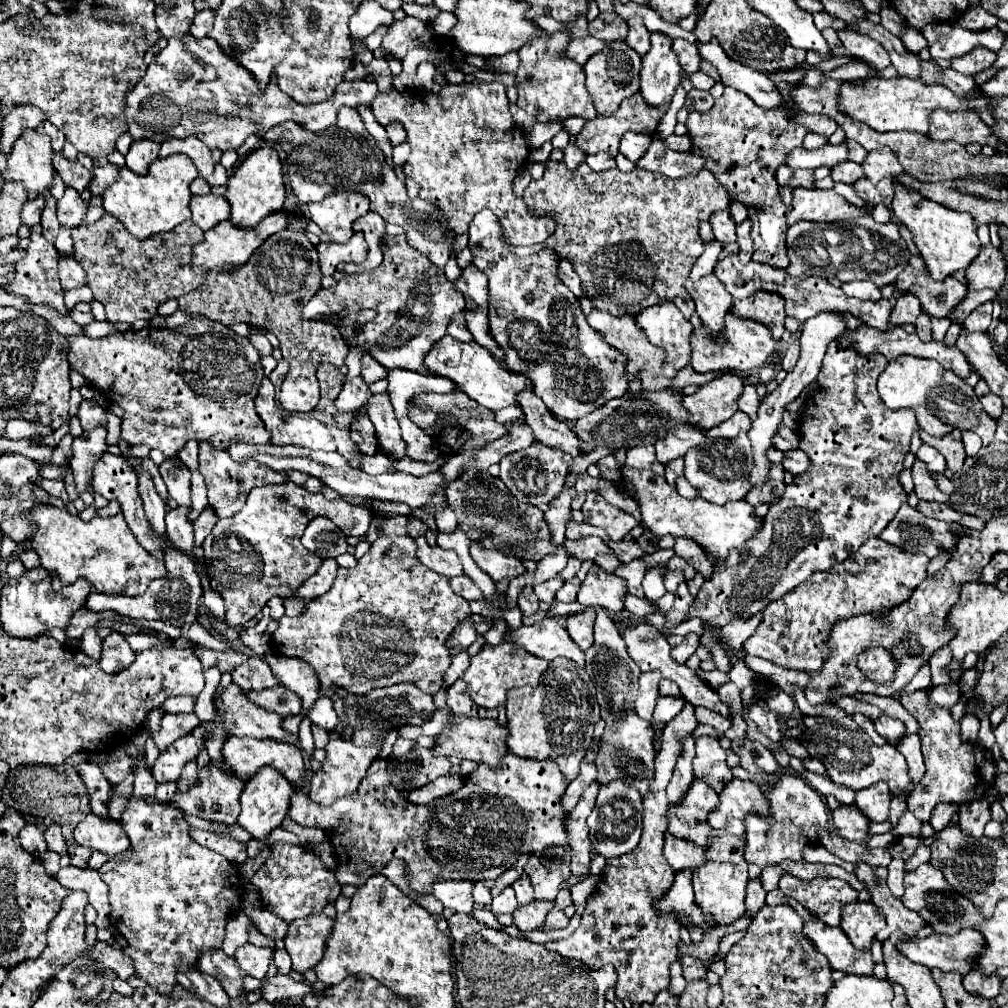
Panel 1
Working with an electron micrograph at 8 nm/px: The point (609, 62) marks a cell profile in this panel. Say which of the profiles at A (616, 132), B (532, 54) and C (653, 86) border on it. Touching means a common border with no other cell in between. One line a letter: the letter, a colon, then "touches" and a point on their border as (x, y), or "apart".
A: touches (619, 105)
B: touches (588, 91)
C: touches (639, 73)

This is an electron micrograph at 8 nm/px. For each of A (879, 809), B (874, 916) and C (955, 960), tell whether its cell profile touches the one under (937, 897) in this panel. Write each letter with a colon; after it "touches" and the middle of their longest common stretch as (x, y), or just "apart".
A: apart
B: apart
C: touches (956, 932)

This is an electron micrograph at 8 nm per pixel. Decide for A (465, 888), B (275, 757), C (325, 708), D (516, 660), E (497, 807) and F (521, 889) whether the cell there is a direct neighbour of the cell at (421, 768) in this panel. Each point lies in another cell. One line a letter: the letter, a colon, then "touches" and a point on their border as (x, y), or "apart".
A: apart
B: apart
C: apart
D: apart
E: touches (390, 780)
F: apart

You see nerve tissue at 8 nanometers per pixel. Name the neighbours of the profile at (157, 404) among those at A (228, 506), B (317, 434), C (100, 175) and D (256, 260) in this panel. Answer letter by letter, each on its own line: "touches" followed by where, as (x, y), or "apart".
A: touches (213, 445)
B: touches (267, 430)
C: apart
D: touches (212, 319)

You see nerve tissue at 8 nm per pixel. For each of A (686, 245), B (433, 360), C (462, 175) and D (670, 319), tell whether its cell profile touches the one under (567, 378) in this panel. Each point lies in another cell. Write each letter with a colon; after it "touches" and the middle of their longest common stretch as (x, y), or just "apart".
A: touches (537, 251)
B: touches (519, 373)
C: touches (497, 220)
D: apart

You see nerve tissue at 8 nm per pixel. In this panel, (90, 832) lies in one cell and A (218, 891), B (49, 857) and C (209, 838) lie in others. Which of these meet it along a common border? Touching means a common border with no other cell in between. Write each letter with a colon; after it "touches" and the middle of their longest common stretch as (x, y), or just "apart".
A: touches (126, 835)
B: apart
C: apart

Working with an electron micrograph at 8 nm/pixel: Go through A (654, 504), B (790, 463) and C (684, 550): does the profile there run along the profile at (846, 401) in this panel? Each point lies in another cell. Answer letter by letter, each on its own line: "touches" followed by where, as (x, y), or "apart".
A: touches (743, 543)
B: touches (808, 457)
C: touches (712, 571)

